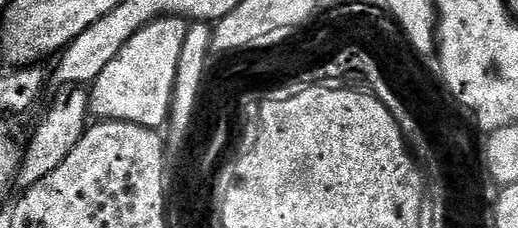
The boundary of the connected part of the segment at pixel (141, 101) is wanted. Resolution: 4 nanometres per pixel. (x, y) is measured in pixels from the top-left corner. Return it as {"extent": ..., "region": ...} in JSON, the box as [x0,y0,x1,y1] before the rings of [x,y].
{"extent":[89,16,186,130],"region":[[[180,16],[158,18],[157,21],[147,24],[139,32],[135,32],[135,36],[127,40],[119,56],[115,56],[115,60],[111,60],[111,64],[107,64],[107,68],[103,68],[100,76],[91,83],[89,109],[92,117],[110,122],[130,122],[139,124],[143,128],[161,130],[169,120],[175,74],[179,72],[179,52],[183,49],[186,25],[186,19]]]}

